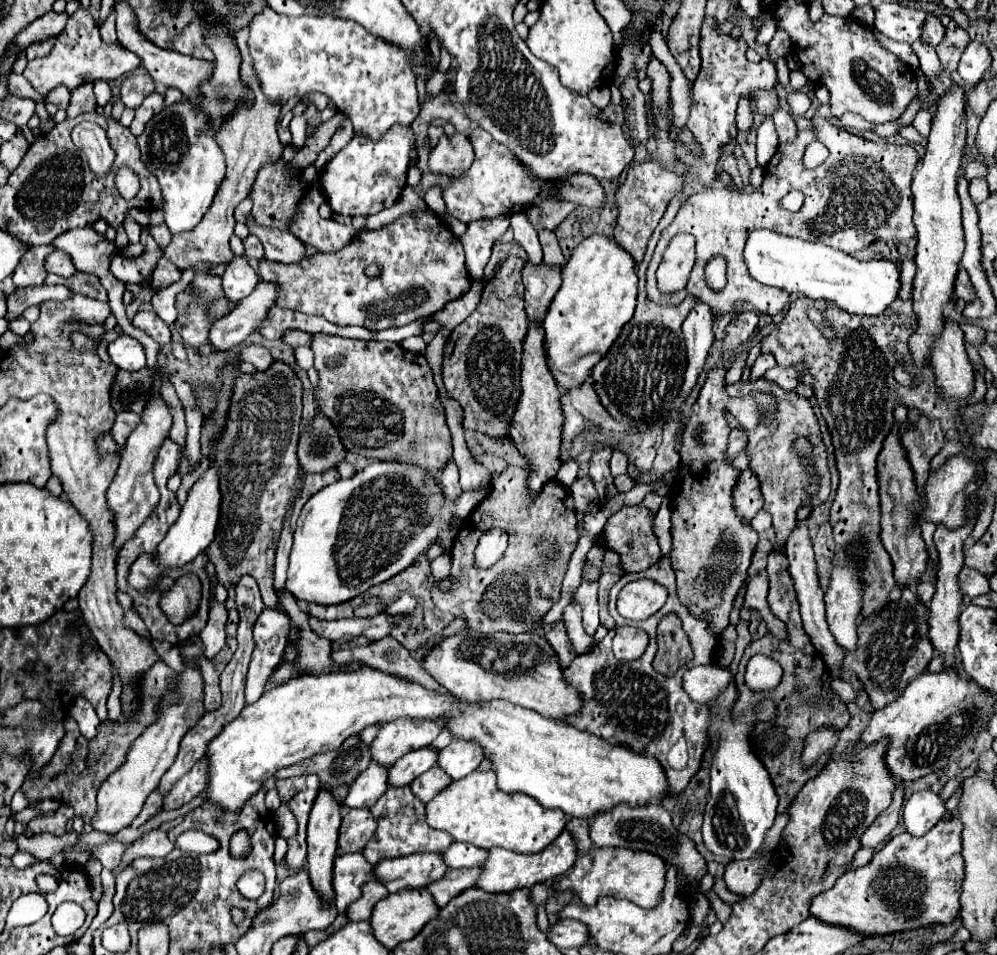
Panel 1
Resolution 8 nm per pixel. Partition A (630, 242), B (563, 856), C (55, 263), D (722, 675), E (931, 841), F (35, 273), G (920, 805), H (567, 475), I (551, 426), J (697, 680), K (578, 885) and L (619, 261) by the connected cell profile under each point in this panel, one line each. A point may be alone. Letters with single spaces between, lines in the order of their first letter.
A
B
C
D J
E
F
G
H
I
K
L

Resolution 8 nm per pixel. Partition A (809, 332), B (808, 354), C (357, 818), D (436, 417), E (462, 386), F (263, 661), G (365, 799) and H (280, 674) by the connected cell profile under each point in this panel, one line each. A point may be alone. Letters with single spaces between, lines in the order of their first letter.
A B
C
D
E
F
G
H

